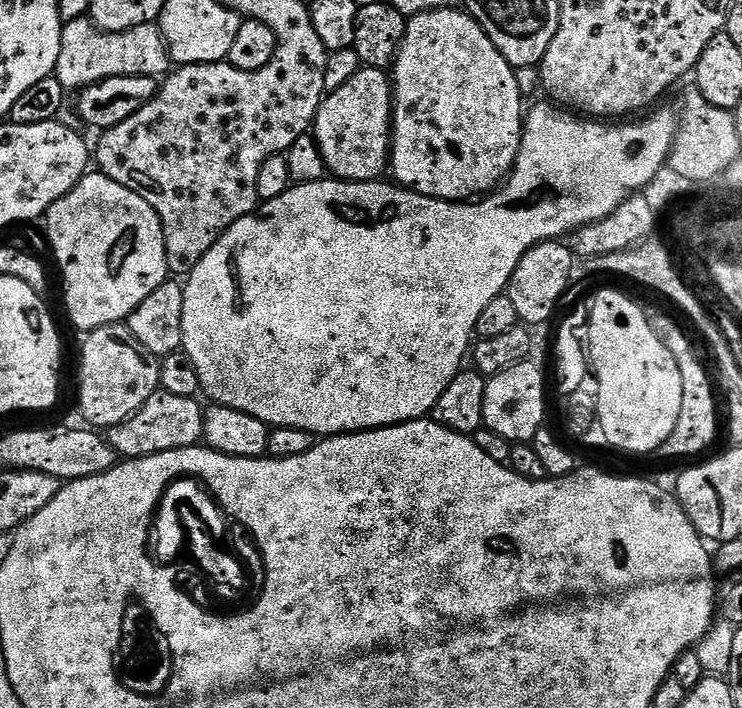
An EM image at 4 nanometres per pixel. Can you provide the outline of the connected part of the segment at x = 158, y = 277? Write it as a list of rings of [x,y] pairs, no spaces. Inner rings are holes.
[[[99,170],[89,171],[66,195],[58,198],[58,202],[51,204],[43,224],[52,256],[64,279],[64,308],[68,311],[68,320],[80,334],[127,321],[128,315],[169,279],[164,235],[151,206]]]

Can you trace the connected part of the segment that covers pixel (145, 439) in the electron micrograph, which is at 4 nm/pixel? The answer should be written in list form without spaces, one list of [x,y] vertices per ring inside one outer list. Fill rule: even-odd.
[[[157,390],[129,420],[123,420],[114,429],[110,436],[111,443],[121,457],[129,460],[191,448],[201,439],[204,430],[204,413],[198,401],[196,398],[178,398],[178,394]]]

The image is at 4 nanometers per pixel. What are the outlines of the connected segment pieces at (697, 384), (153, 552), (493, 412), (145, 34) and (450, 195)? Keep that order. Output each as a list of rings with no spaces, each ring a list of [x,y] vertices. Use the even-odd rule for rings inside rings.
[[[664,320],[658,324],[660,339],[674,354],[678,362],[678,370],[682,370],[682,410],[678,413],[678,422],[674,425],[674,434],[662,442],[658,450],[659,455],[672,460],[675,456],[696,456],[704,452],[716,440],[716,431],[720,428],[720,420],[716,417],[716,392],[712,389],[712,380],[706,369],[700,365],[698,357],[692,353],[692,344],[671,324]]]
[[[164,482],[161,491],[157,491],[154,498],[150,500],[150,507],[146,518],[143,518],[144,531],[142,539],[144,548],[142,554],[147,564],[176,564],[176,560],[192,560],[196,564],[196,600],[192,600],[192,608],[202,614],[202,618],[213,623],[217,620],[237,620],[246,614],[258,610],[258,605],[266,595],[268,589],[268,563],[266,562],[266,550],[261,550],[258,538],[242,526],[242,521],[237,518],[234,526],[228,528],[212,528],[210,532],[204,526],[192,524],[192,534],[190,540],[180,540],[186,542],[186,548],[182,550],[182,544],[176,546],[176,550],[170,552],[158,552],[156,546],[156,534],[158,534],[158,520],[162,516],[162,508],[168,500],[168,484]],[[158,554],[168,554],[170,560],[158,560]]]
[[[533,362],[515,364],[502,370],[496,376],[487,377],[486,400],[484,402],[484,428],[500,435],[512,444],[526,444],[535,441],[540,428],[545,427],[544,420],[544,376]]]
[[[91,19],[69,20],[63,25],[60,33],[60,53],[56,62],[54,79],[65,90],[79,90],[89,88],[91,84],[102,82],[106,78],[118,78],[119,76],[154,76],[163,77],[163,72],[170,68],[168,51],[160,37],[160,29],[155,23],[134,26],[125,32],[102,32]]]
[[[438,8],[431,12],[420,12],[405,23],[404,37],[396,52],[396,59],[390,65],[390,84],[392,97],[392,121],[390,131],[390,172],[393,172],[395,183],[408,188],[420,196],[433,196],[436,200],[468,202],[473,198],[483,197],[505,183],[511,172],[516,155],[520,149],[520,139],[524,133],[526,104],[520,101],[522,89],[517,73],[511,64],[502,58],[499,50],[490,42],[490,38],[479,24],[468,15],[467,11],[456,8]]]

